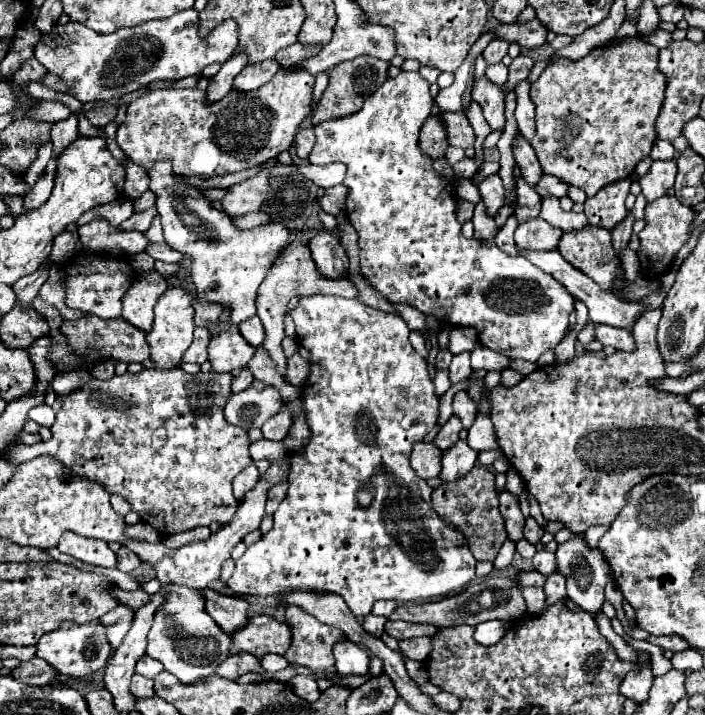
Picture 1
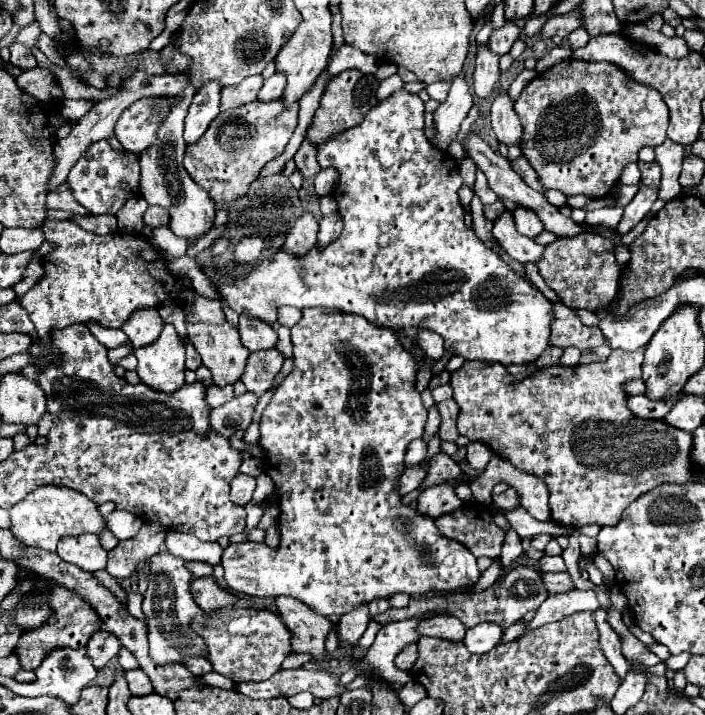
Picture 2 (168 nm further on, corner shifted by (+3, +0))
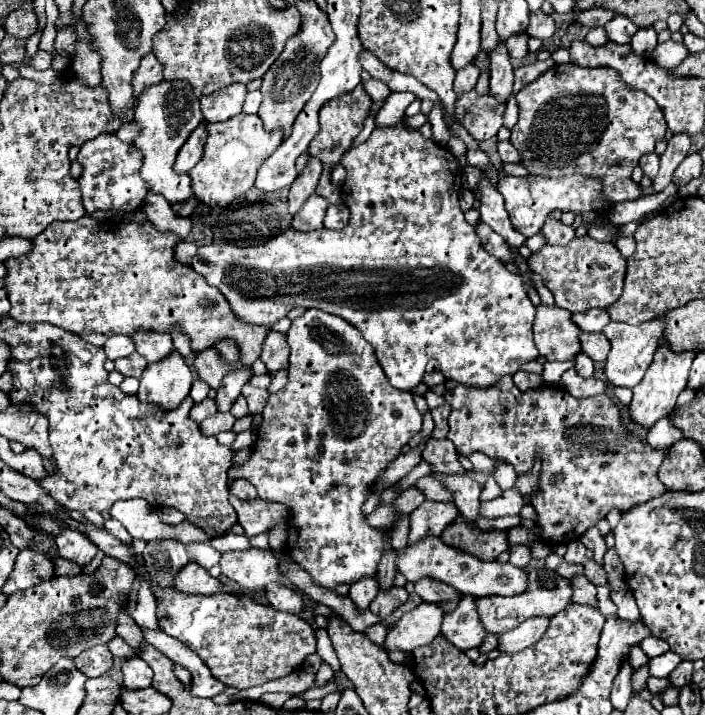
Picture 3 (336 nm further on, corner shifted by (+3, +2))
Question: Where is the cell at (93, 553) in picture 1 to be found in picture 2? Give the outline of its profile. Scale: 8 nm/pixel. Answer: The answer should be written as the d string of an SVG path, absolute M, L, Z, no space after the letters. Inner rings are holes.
M80 535L80 537L64 537L56 553L68 561L78 565L84 571L100 571L108 561L108 551L100 545L98 535Z

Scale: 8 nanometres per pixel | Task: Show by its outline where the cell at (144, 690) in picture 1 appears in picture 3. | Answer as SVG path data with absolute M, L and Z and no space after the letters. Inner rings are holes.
M138 655L122 665L122 675L126 689L146 689L152 683L152 669Z

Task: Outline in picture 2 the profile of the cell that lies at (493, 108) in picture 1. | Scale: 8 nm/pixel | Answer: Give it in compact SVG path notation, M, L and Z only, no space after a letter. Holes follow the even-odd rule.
M480 47L476 55L476 69L474 69L474 93L480 99L488 99L490 93L496 89L500 81L498 57L488 51L488 47Z

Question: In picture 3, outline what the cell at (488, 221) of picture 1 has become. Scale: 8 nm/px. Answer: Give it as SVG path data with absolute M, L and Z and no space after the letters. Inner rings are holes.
M540 305L534 321L534 341L546 361L568 361L580 353L580 327L560 307Z

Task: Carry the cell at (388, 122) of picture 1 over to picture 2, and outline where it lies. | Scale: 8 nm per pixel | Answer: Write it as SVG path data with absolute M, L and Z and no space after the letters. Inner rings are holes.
M402 87L402 89L394 91L388 99L378 101L378 105L374 105L366 113L366 117L362 119L360 125L356 125L352 129L346 129L344 133L338 133L336 137L324 141L324 145L318 145L316 147L316 159L318 159L320 167L334 167L340 173L340 183L338 183L336 195L334 195L334 199L338 203L338 209L340 209L340 217L344 221L344 229L342 229L340 237L334 243L330 243L326 249L314 247L304 257L294 257L294 255L288 255L282 249L278 249L270 257L268 263L266 261L258 263L244 279L236 279L236 281L230 281L226 277L214 275L212 273L214 261L206 261L206 273L212 275L210 279L216 285L216 289L226 297L228 307L232 307L236 313L240 313L242 309L248 309L252 317L256 317L260 321L266 321L270 325L276 321L276 311L278 311L280 305L292 305L292 307L298 307L298 309L304 309L304 307L328 307L328 309L344 311L344 313L356 313L356 315L366 317L374 325L390 327L394 331L404 331L412 339L414 339L414 333L416 333L418 327L426 327L426 329L432 329L432 331L436 331L436 333L440 333L444 337L446 349L450 349L454 355L462 355L468 361L478 359L478 361L502 363L502 365L508 365L508 363L522 365L522 363L528 363L528 361L536 361L542 355L542 351L548 347L548 333L550 333L552 317L554 317L552 303L544 297L544 293L540 289L534 287L534 283L530 279L524 279L524 277L516 275L516 271L512 267L502 263L502 259L494 251L490 251L474 235L472 229L468 229L464 225L466 211L460 205L458 193L456 193L460 189L460 185L462 185L462 177L458 173L458 163L446 151L440 151L440 149L432 147L428 137L424 135L424 101L418 95L412 95Z

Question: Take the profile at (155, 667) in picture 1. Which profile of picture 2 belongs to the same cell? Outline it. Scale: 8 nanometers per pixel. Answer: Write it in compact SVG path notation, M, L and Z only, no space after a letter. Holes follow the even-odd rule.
M120 649L120 653L118 653L118 659L120 659L120 665L128 671L128 669L138 669L140 665L138 665L138 661L136 661L136 657L132 657L132 653L128 653L128 649Z

